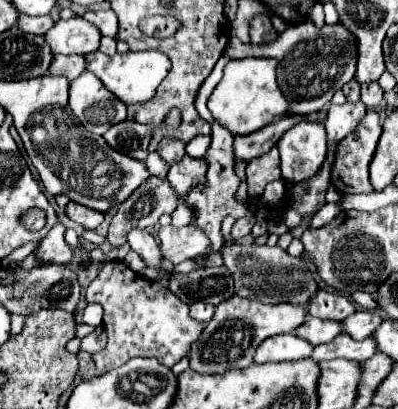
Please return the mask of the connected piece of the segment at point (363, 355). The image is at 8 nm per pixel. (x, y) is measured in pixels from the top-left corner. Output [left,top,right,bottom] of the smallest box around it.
[312,333,378,361]

